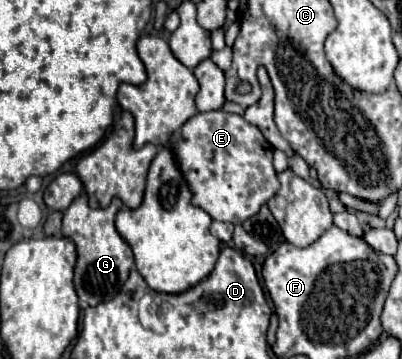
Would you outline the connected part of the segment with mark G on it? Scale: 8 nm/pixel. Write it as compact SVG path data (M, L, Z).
M81 193L63 215L63 235L69 237L77 247L75 265L75 289L83 303L97 305L119 293L133 267L133 253L129 243L115 229L115 215L123 207L121 199L113 199L107 209L91 209L87 203L87 193Z

